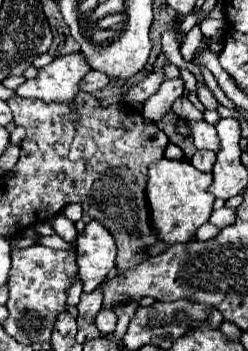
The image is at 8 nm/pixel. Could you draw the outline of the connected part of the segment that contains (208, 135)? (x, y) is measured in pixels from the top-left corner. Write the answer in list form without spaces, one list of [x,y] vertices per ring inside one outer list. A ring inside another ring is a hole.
[[[190,121],[190,131],[192,131],[192,141],[198,149],[208,149],[218,153],[220,141],[214,125],[208,125],[206,121]]]

